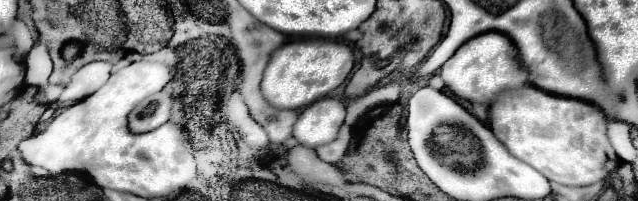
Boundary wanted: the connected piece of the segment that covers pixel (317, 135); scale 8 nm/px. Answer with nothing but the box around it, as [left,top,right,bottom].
[293,97,345,147]

